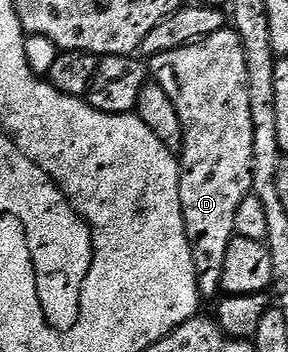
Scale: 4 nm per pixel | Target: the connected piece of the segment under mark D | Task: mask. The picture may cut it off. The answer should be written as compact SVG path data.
M223 30L193 44L149 57L148 72L153 83L160 85L164 94L172 98L172 106L176 106L176 114L180 118L182 146L178 185L182 217L194 259L198 295L203 301L213 301L222 292L224 258L236 235L234 227L240 202L244 202L244 198L254 190L252 106L248 106L248 62L244 62L244 46L233 30Z

